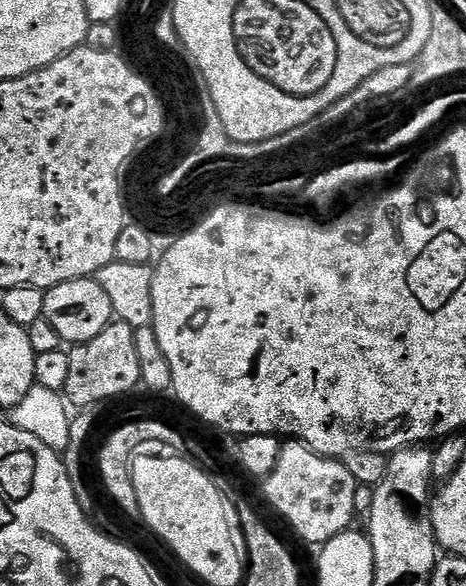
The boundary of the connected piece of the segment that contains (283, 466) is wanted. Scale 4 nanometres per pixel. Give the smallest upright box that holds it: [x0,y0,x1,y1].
[260,438,360,545]

